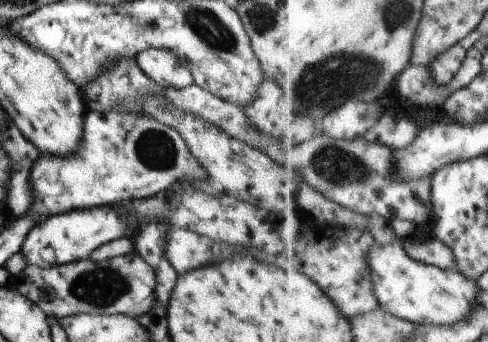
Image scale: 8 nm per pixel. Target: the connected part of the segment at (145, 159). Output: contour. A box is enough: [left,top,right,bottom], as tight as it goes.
[25,108,209,219]

